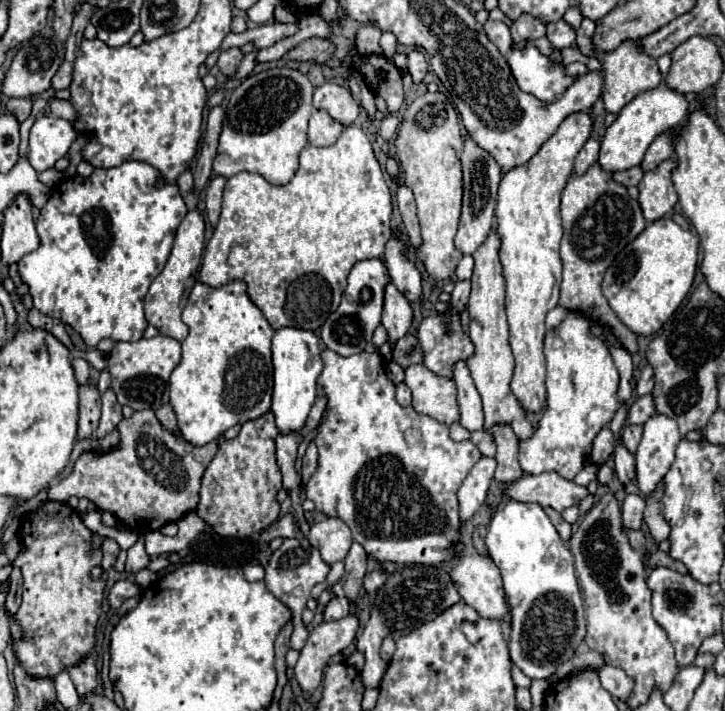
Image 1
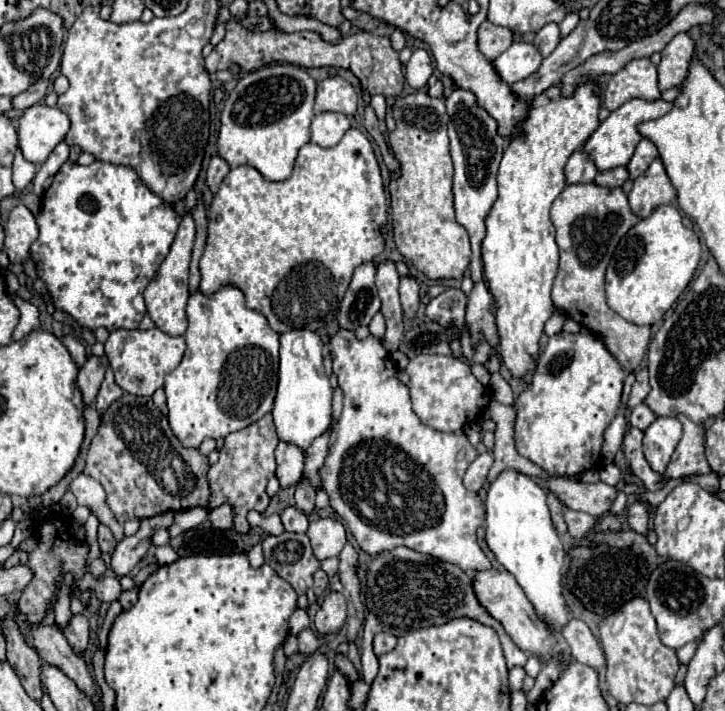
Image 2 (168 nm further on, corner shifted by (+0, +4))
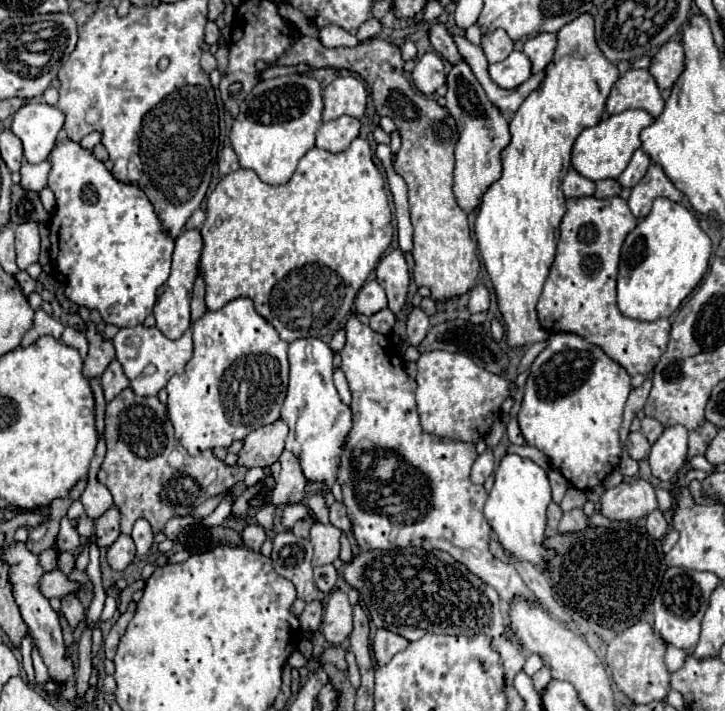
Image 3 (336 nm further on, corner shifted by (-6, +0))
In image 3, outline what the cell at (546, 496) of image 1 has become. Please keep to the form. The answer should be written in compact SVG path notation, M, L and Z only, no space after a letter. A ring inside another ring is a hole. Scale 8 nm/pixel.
M640 478L608 488L600 498L600 514L610 520L638 520L656 508L654 486Z

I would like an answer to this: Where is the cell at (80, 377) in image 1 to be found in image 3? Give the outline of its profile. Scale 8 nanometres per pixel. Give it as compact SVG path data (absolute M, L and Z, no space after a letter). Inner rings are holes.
M66 328L64 334L62 334L62 342L72 346L72 348L76 348L80 352L80 356L86 358L86 354L88 354L88 340L86 340L86 336L82 332L78 332L74 328Z

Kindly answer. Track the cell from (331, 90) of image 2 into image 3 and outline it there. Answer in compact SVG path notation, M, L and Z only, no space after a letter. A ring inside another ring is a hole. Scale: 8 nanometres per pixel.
M336 78L324 88L322 120L336 120L340 116L362 118L368 102L368 92L356 78Z

